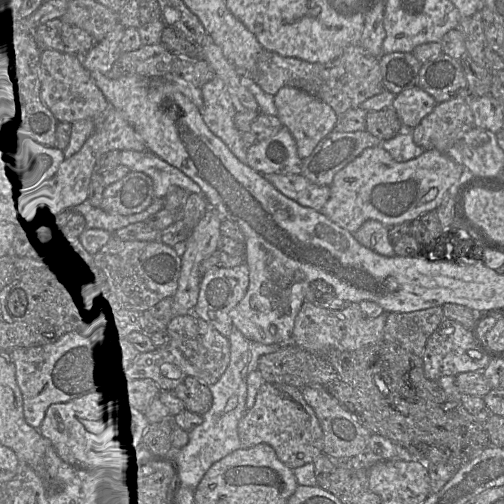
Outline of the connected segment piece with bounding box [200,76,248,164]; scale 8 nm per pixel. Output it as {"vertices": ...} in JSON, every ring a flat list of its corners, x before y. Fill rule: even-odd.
{"vertices":[[214,76,201,88,203,106,200,109,209,130,219,137,243,164,247,164,248,146,242,133,236,128,236,109,223,80]]}

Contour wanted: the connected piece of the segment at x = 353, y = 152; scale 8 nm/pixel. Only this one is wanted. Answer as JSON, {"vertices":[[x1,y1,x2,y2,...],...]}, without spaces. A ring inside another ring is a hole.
{"vertices":[[367,130,332,131,302,160,301,174,318,186,330,186,335,174,365,149,380,146,381,140]]}

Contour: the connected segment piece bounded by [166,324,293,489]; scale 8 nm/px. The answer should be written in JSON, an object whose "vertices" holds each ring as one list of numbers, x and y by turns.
{"vertices":[[232,324,232,331,229,336,229,345,230,345,230,360,229,364,222,374,220,379,213,385,209,387,212,395,212,405,210,409,202,415,202,423,195,427,192,431,189,432,188,443,179,451,174,451,173,456,169,455,167,462,171,466,175,479,181,487,188,487,195,489,200,483,201,479,209,468,221,460,228,454,239,450,242,448,241,441,238,436,238,423,242,419,243,415,247,411,246,409,246,394,247,394,247,378,248,375,255,371,257,368,258,359,265,354,274,353,281,349,287,344,293,343,279,343,279,344,262,344,259,342,254,342,247,339,236,327]]}

